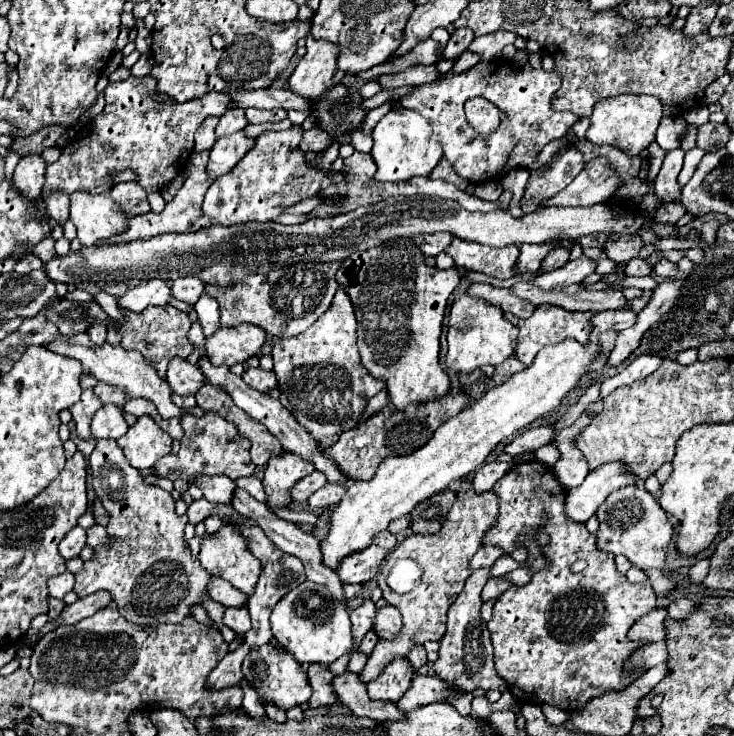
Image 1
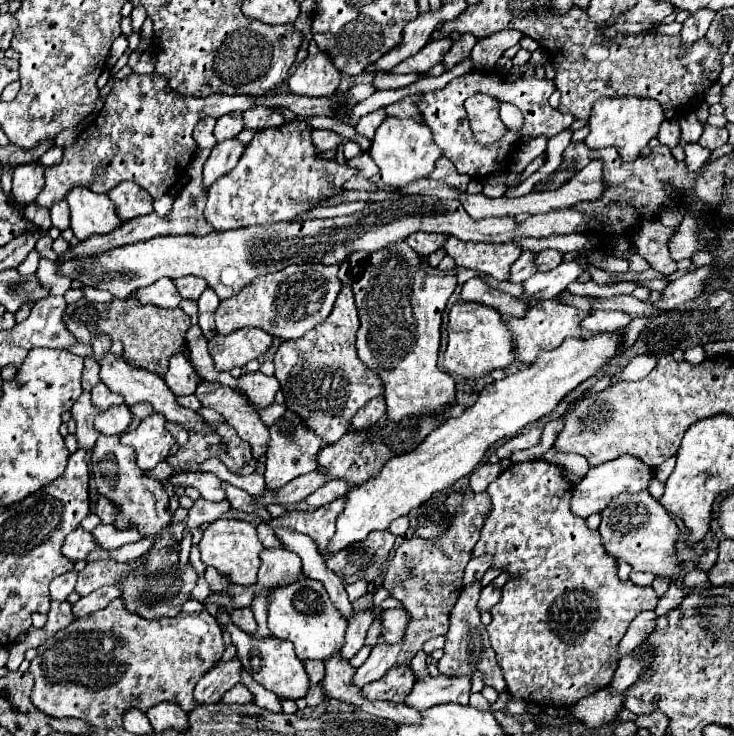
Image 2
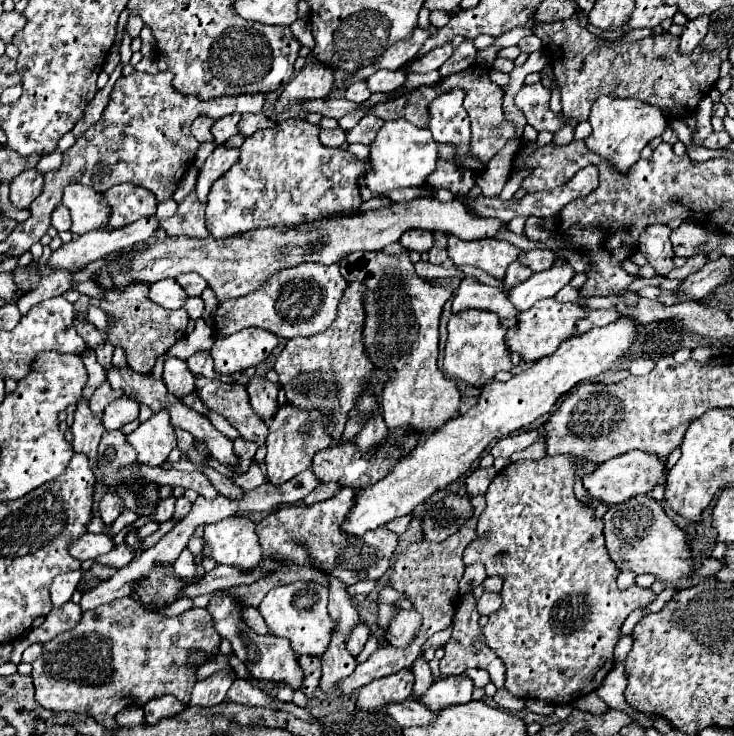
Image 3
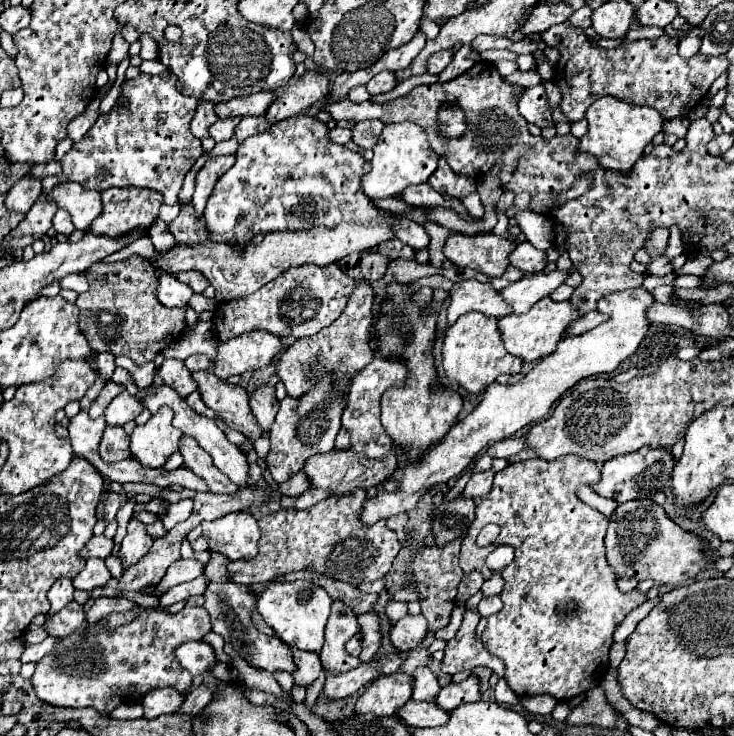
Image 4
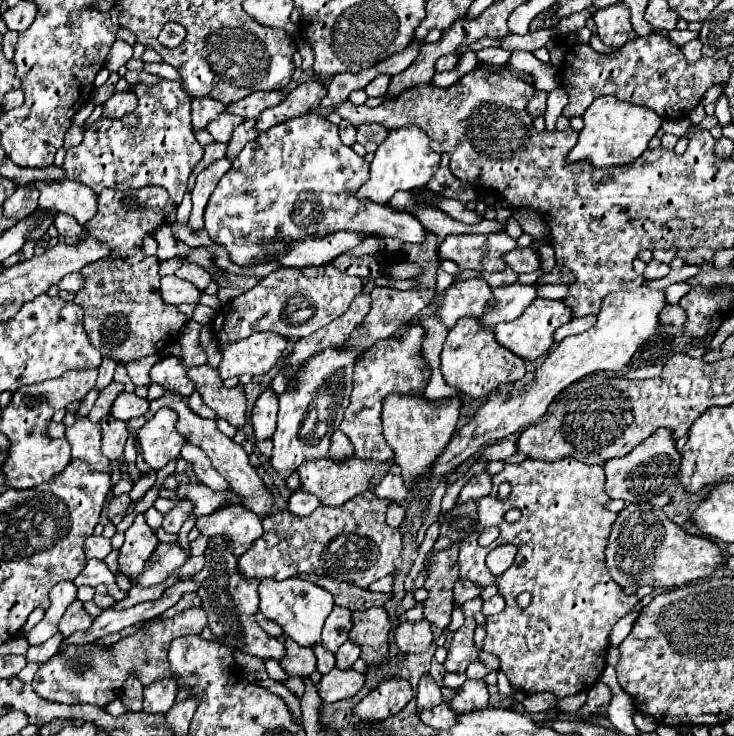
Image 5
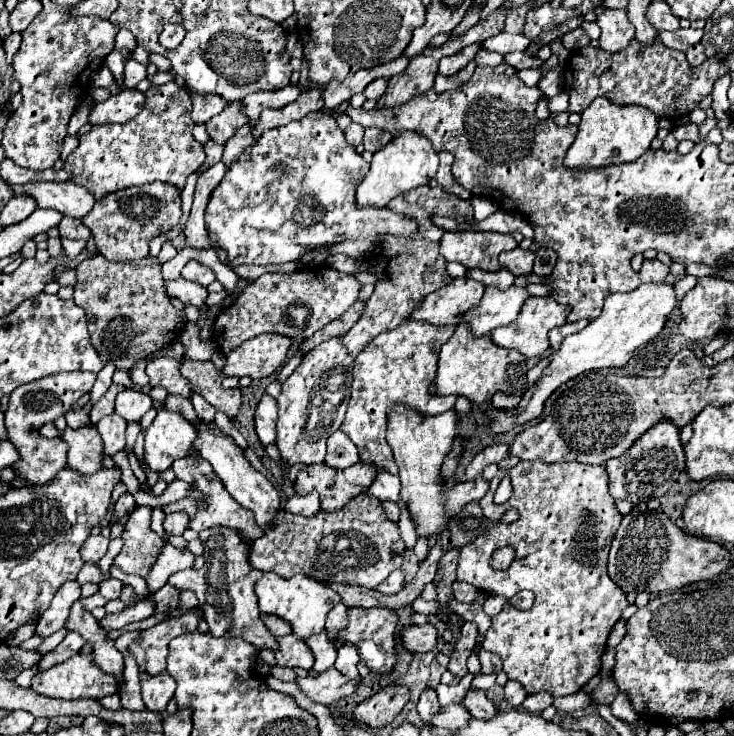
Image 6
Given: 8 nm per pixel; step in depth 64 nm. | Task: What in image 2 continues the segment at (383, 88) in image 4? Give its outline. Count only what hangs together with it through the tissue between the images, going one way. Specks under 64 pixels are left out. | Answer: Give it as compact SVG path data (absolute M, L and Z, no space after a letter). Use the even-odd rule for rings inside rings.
M376 72L372 78L372 84L376 90L390 90L390 88L402 88L412 82L416 82L420 74L394 74L394 72Z

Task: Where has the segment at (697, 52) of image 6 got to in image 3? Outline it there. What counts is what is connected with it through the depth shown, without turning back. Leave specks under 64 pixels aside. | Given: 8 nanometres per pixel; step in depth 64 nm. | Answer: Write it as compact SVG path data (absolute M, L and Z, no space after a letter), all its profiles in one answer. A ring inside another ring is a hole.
M700 16L700 20L692 20L692 22L688 20L680 36L680 52L682 54L692 52L704 40L706 32L708 32L708 16Z

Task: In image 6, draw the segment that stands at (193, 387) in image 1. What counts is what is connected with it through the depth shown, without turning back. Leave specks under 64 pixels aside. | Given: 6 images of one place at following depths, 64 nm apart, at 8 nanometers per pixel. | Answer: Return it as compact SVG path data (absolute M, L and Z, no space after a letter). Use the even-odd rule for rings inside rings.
M158 358L148 362L146 372L150 376L150 386L162 386L168 394L180 394L190 398L190 382L180 376L178 360L172 358Z

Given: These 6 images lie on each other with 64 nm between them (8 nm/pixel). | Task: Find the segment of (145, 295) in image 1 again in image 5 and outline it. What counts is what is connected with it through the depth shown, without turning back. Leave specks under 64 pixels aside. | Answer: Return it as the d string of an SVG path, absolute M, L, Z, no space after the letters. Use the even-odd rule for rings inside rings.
M164 276L162 286L160 286L160 294L162 294L162 300L166 300L166 304L188 302L188 304L196 306L202 296L202 290L194 288L194 284L180 280L176 276Z

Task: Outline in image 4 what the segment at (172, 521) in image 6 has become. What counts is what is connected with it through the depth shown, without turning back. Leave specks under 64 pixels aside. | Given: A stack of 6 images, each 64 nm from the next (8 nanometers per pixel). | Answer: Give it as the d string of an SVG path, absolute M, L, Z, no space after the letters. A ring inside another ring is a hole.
M184 498L176 504L170 504L168 508L168 514L162 518L162 524L166 530L172 530L176 524L180 524L182 520L186 520L192 512L192 500L190 498Z

